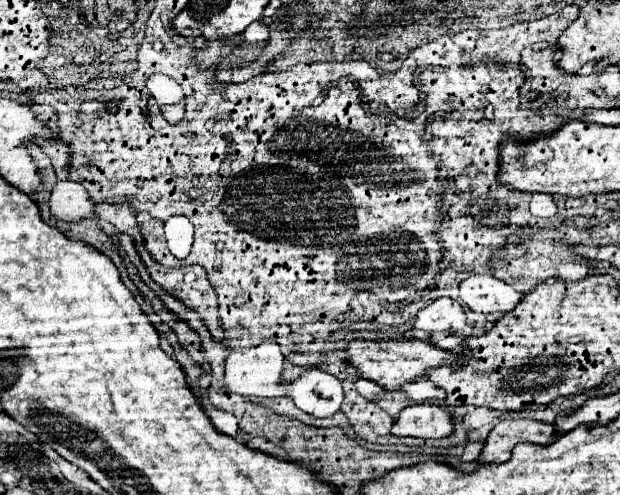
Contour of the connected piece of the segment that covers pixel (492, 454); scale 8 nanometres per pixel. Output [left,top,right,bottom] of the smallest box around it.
[477,420,555,464]

